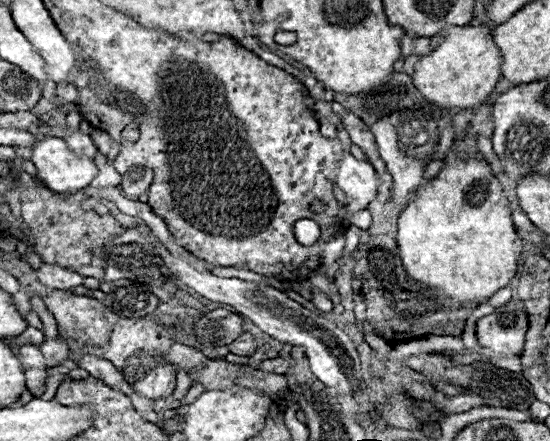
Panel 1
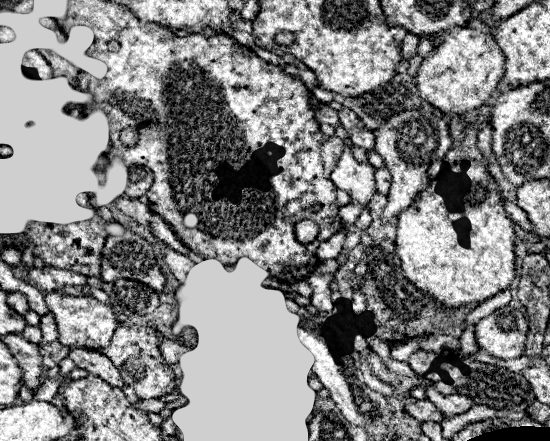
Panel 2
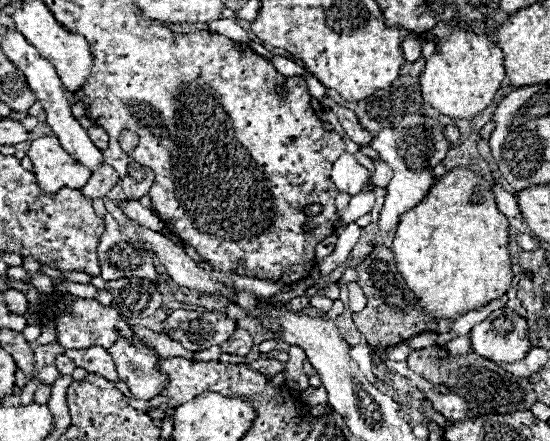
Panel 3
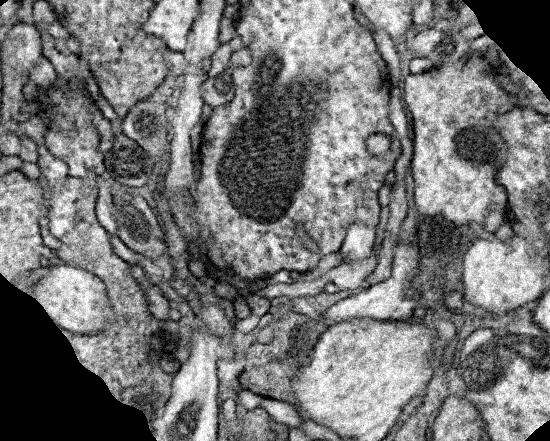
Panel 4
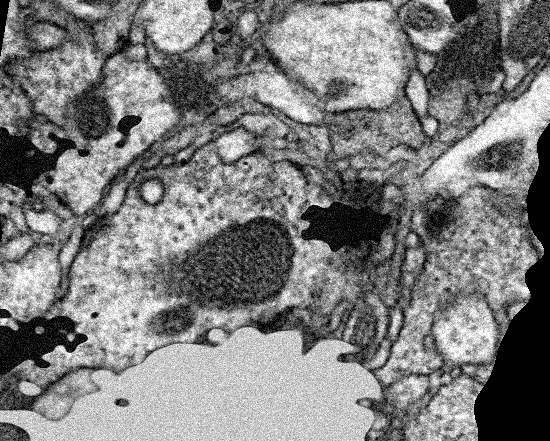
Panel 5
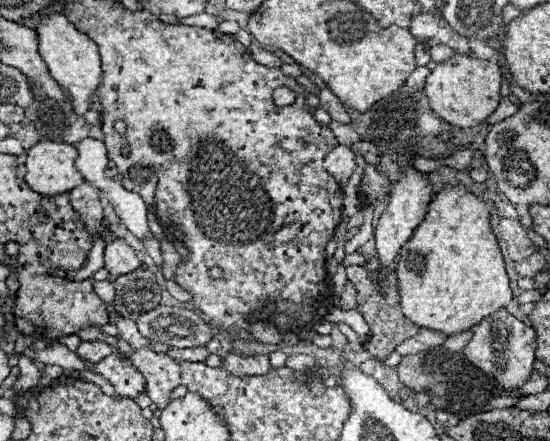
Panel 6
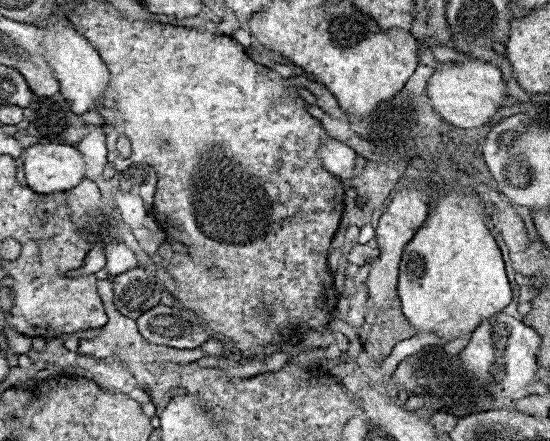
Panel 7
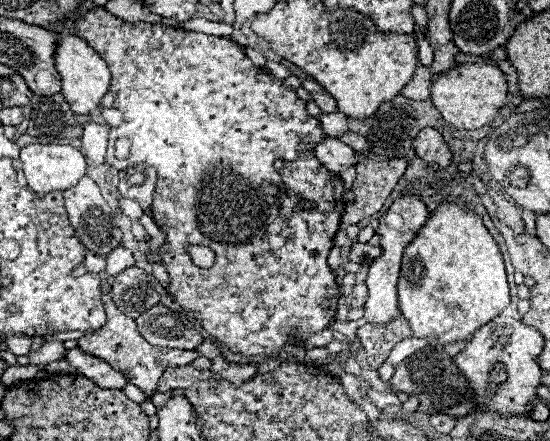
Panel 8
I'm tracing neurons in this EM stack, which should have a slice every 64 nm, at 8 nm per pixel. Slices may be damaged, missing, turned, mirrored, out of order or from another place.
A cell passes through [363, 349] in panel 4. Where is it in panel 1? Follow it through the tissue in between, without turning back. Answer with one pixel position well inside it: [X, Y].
[457, 234]

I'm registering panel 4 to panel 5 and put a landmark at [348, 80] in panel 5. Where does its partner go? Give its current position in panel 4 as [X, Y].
[336, 367]

